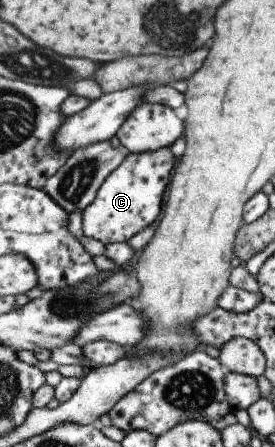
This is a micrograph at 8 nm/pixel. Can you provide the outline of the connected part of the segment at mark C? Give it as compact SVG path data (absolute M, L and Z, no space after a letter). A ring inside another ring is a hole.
M169 147L127 153L122 162L102 181L94 200L81 210L83 234L102 244L126 243L137 232L156 223L175 163L176 157L172 155Z

